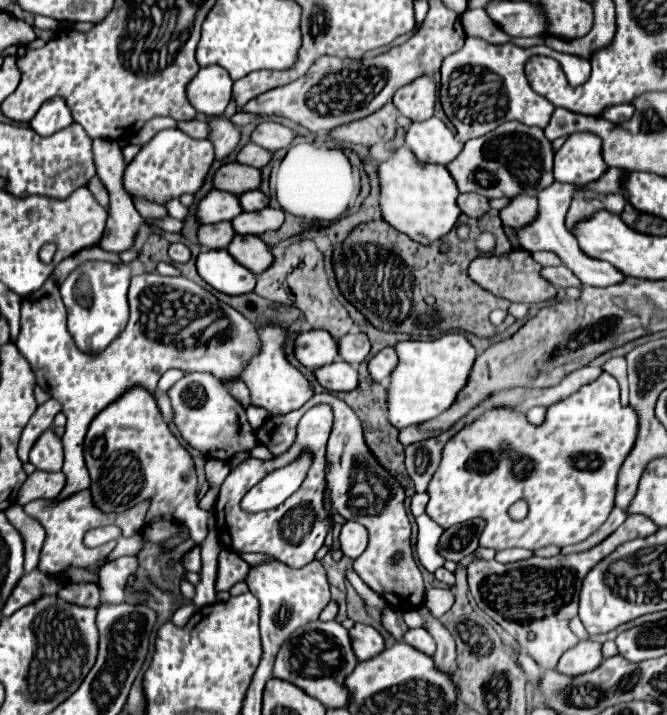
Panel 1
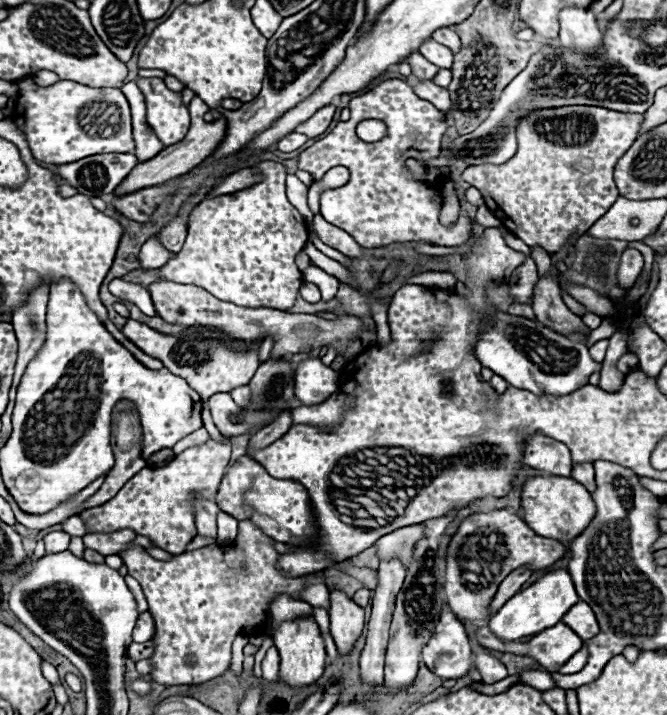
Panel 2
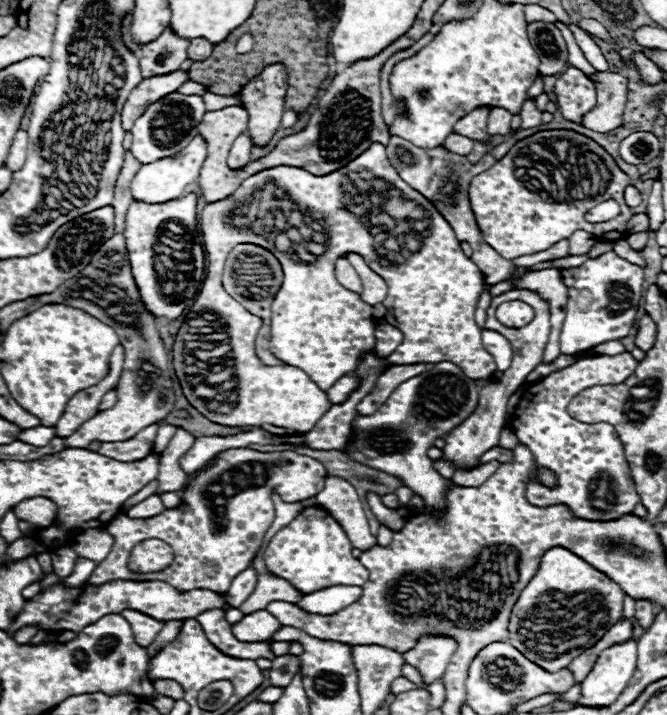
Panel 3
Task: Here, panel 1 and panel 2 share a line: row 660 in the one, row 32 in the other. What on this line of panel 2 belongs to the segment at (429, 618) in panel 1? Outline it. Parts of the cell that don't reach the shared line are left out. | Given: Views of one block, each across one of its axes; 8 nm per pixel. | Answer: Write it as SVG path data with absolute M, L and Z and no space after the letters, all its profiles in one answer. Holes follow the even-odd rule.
M440 28L440 30L436 30L434 34L432 34L432 38L436 40L436 42L440 42L442 46L448 46L452 52L458 52L462 46L460 46L460 38L458 38L458 34L452 30L452 28Z

